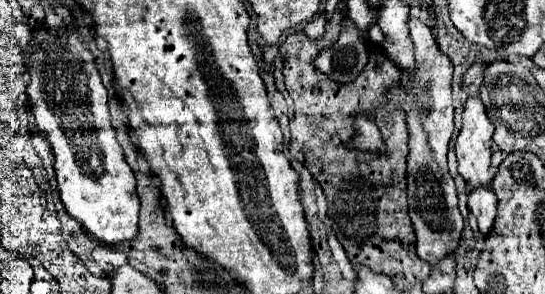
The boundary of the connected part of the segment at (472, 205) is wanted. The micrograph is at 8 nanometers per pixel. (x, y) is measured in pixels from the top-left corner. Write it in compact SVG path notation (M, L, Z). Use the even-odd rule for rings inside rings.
M477 189L477 193L469 193L469 211L477 217L479 233L487 237L493 229L497 199L491 189Z

